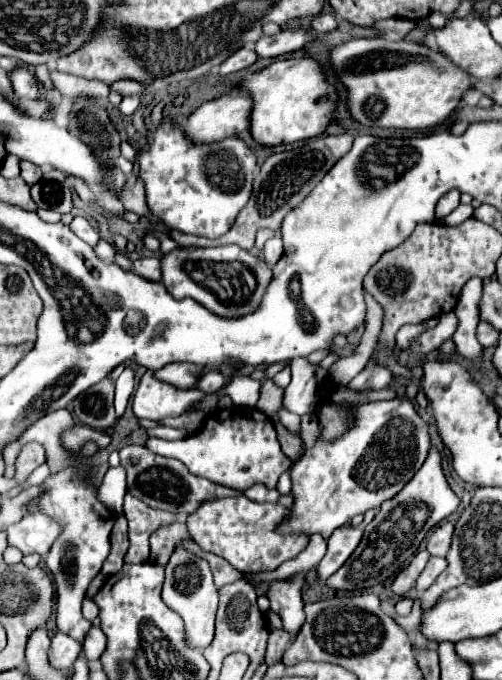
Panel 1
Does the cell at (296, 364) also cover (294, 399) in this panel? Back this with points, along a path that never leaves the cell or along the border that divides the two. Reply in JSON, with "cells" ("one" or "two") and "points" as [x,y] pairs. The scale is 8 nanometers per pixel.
{"cells":"one","points":[[298,382]]}

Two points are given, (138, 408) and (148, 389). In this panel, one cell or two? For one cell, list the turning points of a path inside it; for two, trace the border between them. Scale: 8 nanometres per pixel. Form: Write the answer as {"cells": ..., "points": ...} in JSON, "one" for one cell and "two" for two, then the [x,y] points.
{"cells":"one","points":[[144,401]]}

